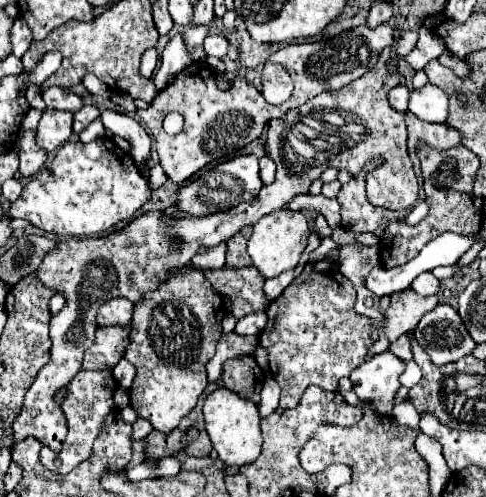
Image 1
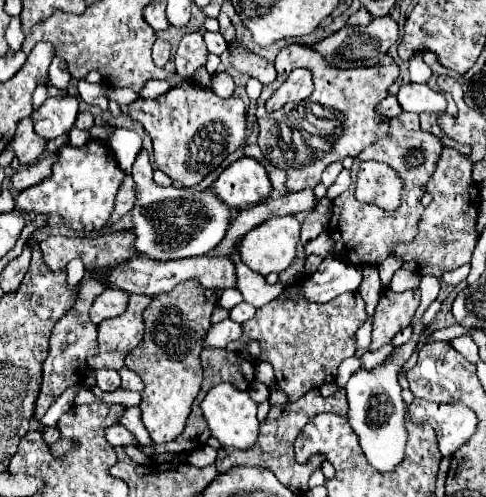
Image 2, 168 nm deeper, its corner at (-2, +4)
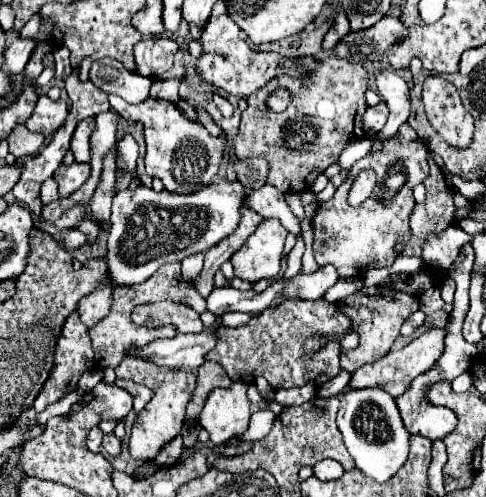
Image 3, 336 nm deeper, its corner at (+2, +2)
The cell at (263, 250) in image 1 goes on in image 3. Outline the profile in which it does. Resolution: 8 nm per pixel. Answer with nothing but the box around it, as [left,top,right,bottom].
[231,219,287,283]

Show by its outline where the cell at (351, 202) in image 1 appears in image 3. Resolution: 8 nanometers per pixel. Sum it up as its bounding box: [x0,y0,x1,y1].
[311,123,429,277]

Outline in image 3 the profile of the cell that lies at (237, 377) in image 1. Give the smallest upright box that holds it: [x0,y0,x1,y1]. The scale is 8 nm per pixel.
[187,361,233,419]

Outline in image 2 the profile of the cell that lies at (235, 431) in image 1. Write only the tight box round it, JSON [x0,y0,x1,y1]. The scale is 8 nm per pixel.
[201,383,259,449]

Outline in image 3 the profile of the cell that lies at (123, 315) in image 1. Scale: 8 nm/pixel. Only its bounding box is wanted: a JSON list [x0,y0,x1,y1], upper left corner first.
[77,285,111,327]

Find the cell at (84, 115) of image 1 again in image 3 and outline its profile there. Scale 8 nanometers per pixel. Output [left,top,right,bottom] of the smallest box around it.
[69,117,95,163]

